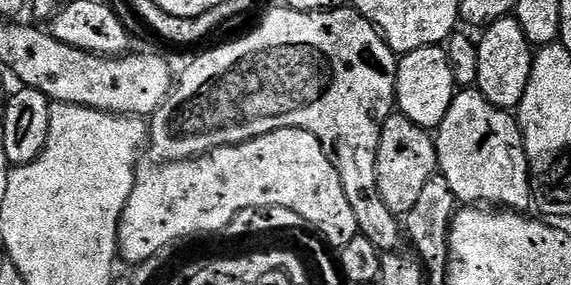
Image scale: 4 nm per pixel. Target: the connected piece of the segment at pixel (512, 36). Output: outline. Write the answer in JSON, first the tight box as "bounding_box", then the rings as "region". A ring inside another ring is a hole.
{"bounding_box":[476,16,534,110],"region":[[[513,16],[500,18],[483,30],[482,39],[477,42],[478,79],[476,87],[484,98],[499,109],[513,110],[520,104],[529,82],[534,56],[532,46]]]}

